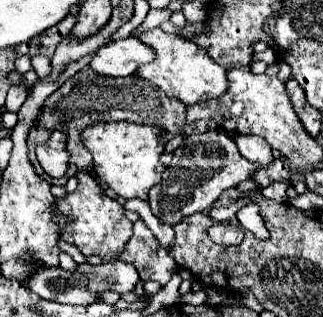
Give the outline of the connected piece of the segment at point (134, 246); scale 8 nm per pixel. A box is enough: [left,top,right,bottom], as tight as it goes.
[120,219,178,285]

